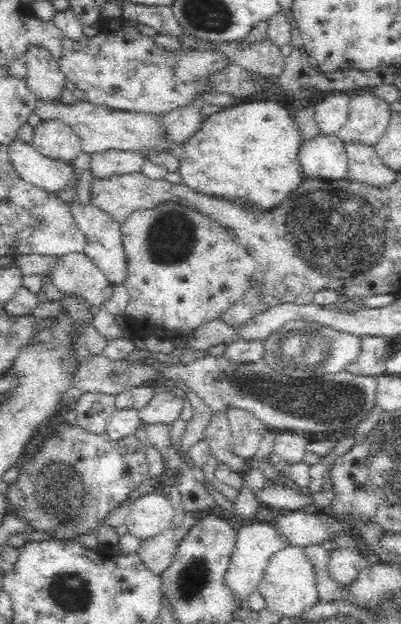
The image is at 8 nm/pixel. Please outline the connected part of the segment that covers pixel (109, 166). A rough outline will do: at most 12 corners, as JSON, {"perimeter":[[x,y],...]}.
{"perimeter":[[132,151],[93,153],[93,177],[141,171],[143,157]]}

